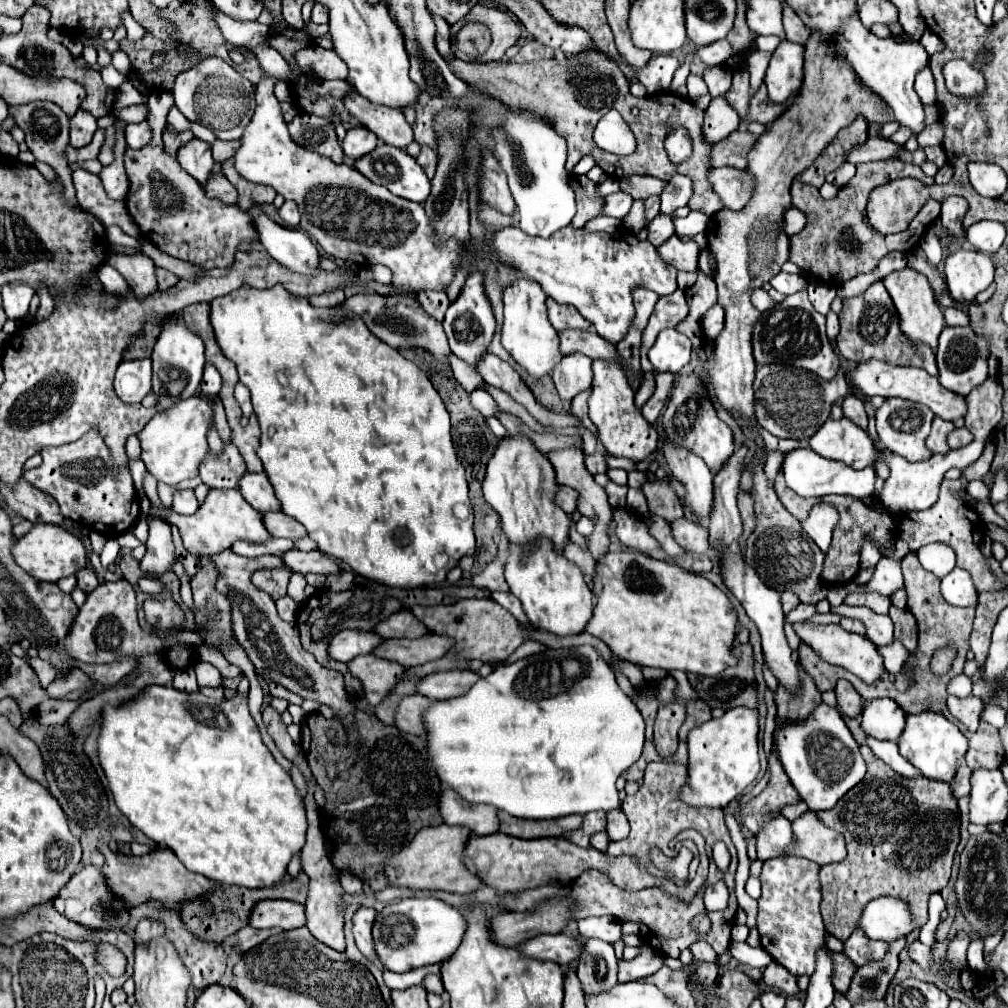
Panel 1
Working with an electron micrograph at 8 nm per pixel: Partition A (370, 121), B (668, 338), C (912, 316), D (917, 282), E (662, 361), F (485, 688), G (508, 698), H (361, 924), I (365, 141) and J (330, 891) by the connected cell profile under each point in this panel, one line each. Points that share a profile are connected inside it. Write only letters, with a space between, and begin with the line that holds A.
A
B E
C D
F G
H
I
J

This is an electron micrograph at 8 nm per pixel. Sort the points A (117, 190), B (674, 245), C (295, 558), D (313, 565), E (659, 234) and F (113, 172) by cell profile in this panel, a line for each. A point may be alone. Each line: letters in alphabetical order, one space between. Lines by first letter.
A F
B
C D
E

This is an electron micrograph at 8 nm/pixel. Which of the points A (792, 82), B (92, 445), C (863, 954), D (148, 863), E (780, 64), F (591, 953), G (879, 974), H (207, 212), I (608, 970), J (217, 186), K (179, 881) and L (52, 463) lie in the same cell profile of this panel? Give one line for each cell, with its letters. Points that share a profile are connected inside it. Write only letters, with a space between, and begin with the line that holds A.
A E
B L
C
D K
F I
G
H
J

